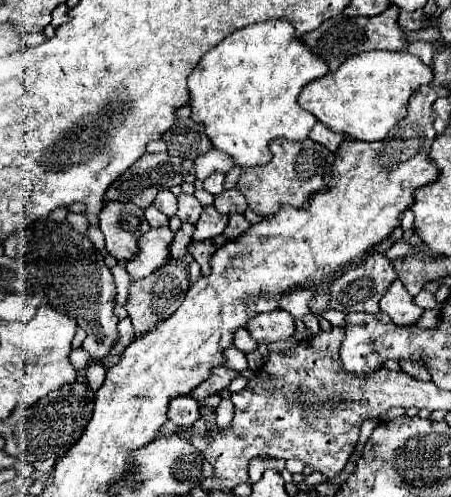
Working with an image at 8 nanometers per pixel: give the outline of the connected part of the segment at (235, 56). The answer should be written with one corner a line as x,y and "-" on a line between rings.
268,20
236,30
206,52
188,76
192,120
204,124
212,146
224,150
236,166
266,164
270,162
270,140
308,138
316,118
302,110
296,98
302,86
324,74
328,74
326,62
294,36
288,20

